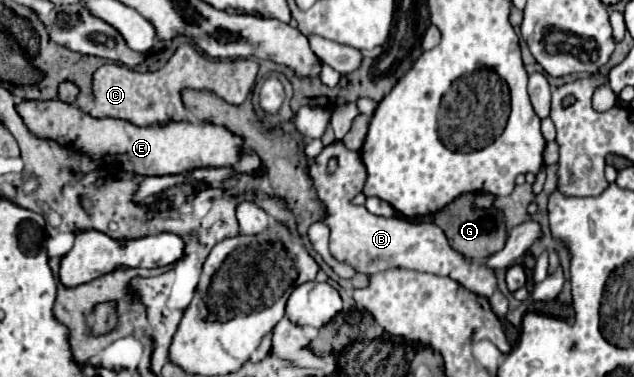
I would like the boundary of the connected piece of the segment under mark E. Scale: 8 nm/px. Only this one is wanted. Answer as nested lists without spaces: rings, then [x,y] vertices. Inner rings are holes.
[[[25,101],[17,105],[19,115],[31,133],[45,139],[55,139],[59,143],[71,143],[77,151],[103,157],[107,153],[115,155],[123,169],[137,175],[167,175],[185,173],[195,167],[225,167],[239,163],[239,155],[247,149],[239,135],[231,135],[227,127],[215,127],[215,123],[191,123],[191,121],[171,121],[155,123],[151,127],[135,127],[125,119],[95,119],[81,111],[73,103],[65,101]]]

